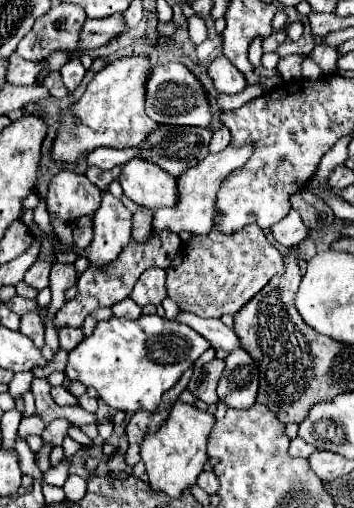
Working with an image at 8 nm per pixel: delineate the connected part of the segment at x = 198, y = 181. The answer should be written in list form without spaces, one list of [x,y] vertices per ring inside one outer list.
[[[228,145],[224,151],[210,153],[196,167],[182,173],[178,177],[178,203],[176,203],[176,207],[154,211],[152,229],[154,231],[170,229],[174,233],[190,231],[190,233],[196,233],[196,235],[208,235],[210,231],[214,231],[214,217],[218,215],[218,207],[214,207],[214,199],[216,199],[218,187],[222,185],[226,175],[230,175],[230,171],[234,171],[236,167],[242,167],[242,163],[248,161],[252,151],[254,151],[254,145],[242,145],[242,147]]]

